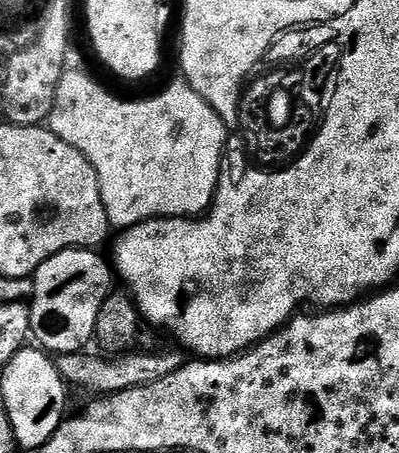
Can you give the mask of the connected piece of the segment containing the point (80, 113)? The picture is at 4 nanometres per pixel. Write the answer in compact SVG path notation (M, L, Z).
M70 68L62 75L60 84L56 88L56 100L48 119L48 128L53 134L60 136L60 140L72 144L72 148L80 151L92 164L92 168L96 168L96 176L100 184L100 196L104 200L104 208L108 212L111 227L135 226L141 222L147 222L150 218L192 218L201 216L214 203L214 194L218 190L218 173L222 171L222 155L226 153L226 140L228 137L226 123L223 115L216 113L191 86L186 85L185 81L177 81L172 83L167 90L160 91L155 98L146 98L143 102L125 102L124 99L109 94L100 83L93 82L88 75Z

